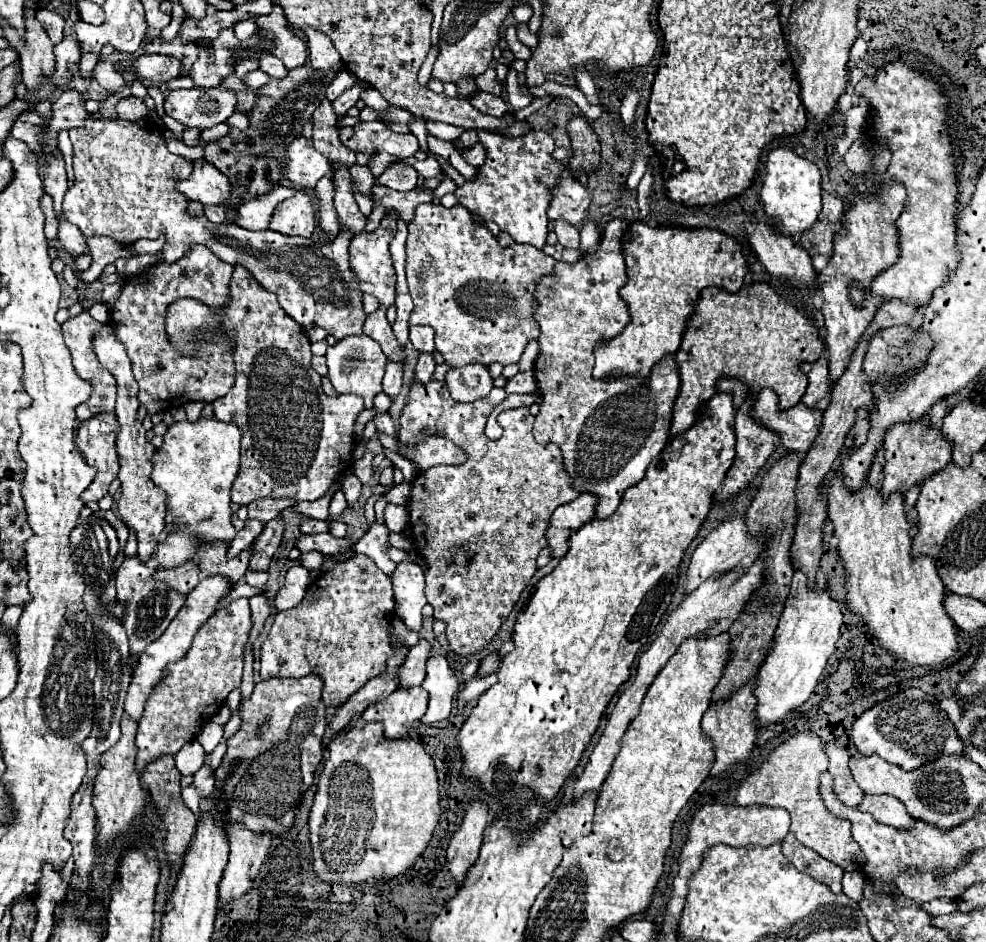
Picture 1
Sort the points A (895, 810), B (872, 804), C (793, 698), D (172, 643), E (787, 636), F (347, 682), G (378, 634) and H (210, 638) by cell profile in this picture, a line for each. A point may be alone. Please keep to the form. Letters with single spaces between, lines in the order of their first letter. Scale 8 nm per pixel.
A B
C E
D
F G
H

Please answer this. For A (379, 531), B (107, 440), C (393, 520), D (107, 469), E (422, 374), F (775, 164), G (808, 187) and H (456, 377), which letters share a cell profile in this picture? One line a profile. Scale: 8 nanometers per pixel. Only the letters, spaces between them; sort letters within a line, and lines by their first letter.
A
B D
C
E
F G
H

